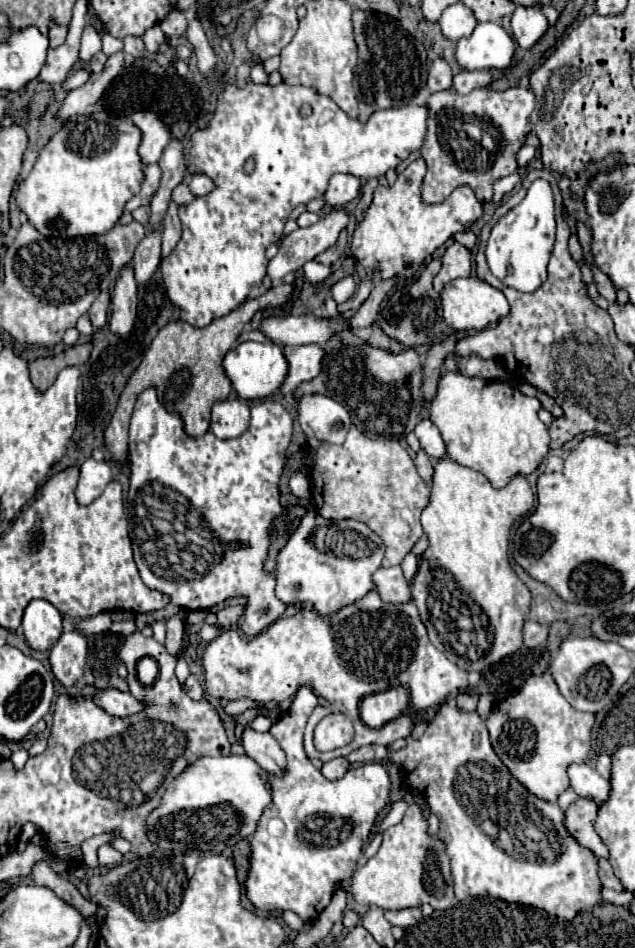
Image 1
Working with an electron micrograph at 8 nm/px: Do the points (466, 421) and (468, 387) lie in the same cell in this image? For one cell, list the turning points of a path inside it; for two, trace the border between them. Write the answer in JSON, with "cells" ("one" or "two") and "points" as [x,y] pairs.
{"cells":"one","points":[[464,404]]}

